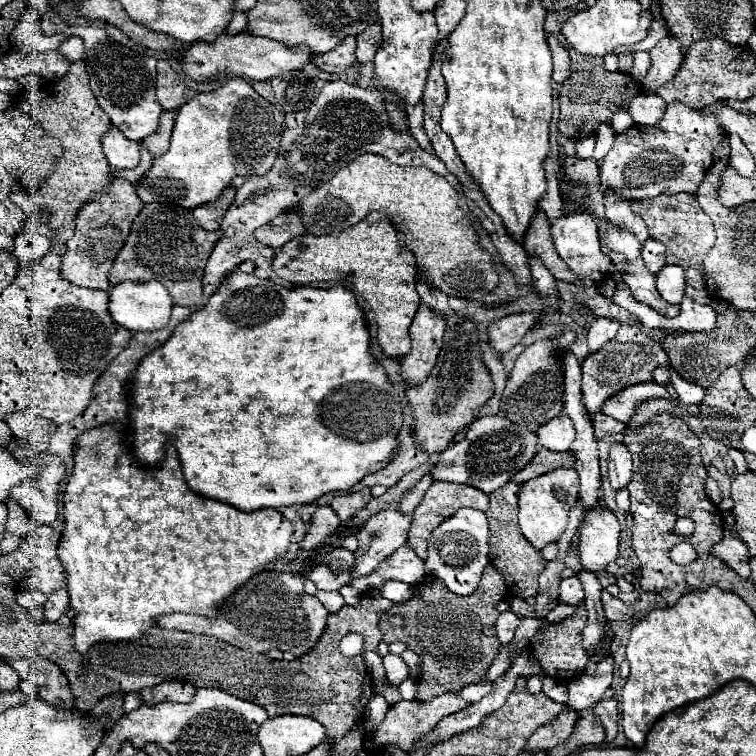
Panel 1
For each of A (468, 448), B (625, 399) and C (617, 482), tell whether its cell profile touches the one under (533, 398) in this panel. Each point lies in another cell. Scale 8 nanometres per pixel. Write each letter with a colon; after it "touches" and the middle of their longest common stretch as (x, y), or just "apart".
A: touches (518, 423)
B: apart
C: apart

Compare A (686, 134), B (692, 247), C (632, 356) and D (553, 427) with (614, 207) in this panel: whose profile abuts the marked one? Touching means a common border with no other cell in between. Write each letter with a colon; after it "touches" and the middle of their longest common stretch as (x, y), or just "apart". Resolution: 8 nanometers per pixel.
A: touches (618, 196)
B: touches (641, 219)
C: apart
D: apart

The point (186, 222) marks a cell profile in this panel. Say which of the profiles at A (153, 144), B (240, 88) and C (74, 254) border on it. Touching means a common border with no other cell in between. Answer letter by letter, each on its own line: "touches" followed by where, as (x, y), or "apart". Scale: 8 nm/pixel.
A: apart
B: touches (169, 203)
C: touches (123, 245)

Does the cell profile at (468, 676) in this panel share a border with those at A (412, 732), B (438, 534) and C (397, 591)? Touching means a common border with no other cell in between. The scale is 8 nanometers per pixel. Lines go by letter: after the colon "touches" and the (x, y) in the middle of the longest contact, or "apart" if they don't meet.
A: touches (437, 695)
B: touches (451, 590)
C: touches (408, 599)

